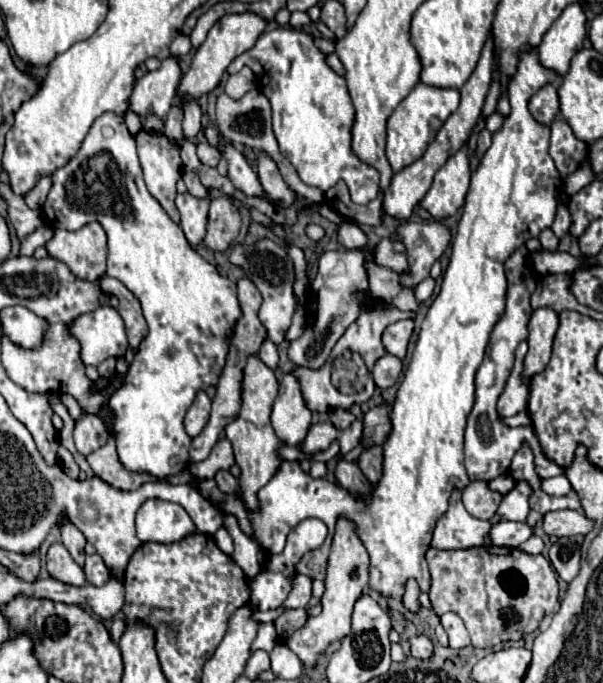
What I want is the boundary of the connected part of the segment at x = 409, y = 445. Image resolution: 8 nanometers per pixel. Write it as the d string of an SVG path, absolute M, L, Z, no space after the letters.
M532 47L532 49L528 49L528 51L522 51L522 53L518 55L516 73L508 79L508 85L506 85L506 95L508 95L508 101L510 101L512 111L510 111L508 117L504 117L502 127L500 127L496 133L492 133L492 145L490 145L490 149L482 155L480 165L478 165L478 169L476 169L474 175L472 175L470 193L468 193L466 203L464 203L464 211L462 211L462 217L460 217L460 223L458 223L458 231L456 231L456 237L454 237L454 243L452 243L452 255L450 255L450 263L448 263L448 267L446 267L446 271L444 271L444 279L442 279L440 293L436 295L436 299L432 301L432 305L430 305L430 309L428 309L428 313L426 313L426 317L424 317L424 323L422 323L422 327L420 327L420 335L418 335L418 341L416 341L416 347L414 347L414 353L412 353L412 361L410 361L410 365L408 365L408 369L406 369L406 373L404 373L404 381L402 381L402 385L400 385L400 389L398 389L398 393L396 393L396 401L394 401L392 415L390 415L390 417L392 417L392 431L390 431L390 435L388 435L388 439L386 439L386 443L384 443L384 473L382 473L382 479L378 481L378 485L372 489L372 495L370 495L368 499L364 499L364 501L358 501L358 499L350 497L350 493L348 493L346 489L338 487L336 483L330 483L330 481L326 481L326 479L314 479L314 477L310 477L308 473L304 473L304 471L300 469L298 461L282 461L280 467L278 467L278 471L274 473L274 477L258 491L258 509L256 509L256 511L250 511L250 509L248 509L248 519L250 519L250 523L252 523L254 537L256 537L256 541L258 541L262 547L266 547L270 553L282 553L284 543L286 543L286 535L288 535L288 531L294 527L294 521L304 521L304 519L308 519L308 517L316 517L316 519L320 519L320 521L326 523L326 527L328 527L328 537L326 537L324 545L318 547L316 551L306 553L306 557L302 557L302 561L296 565L298 573L308 575L310 579L324 579L324 577L326 577L326 561L328 561L330 541L332 541L332 535L334 535L334 523L336 523L336 519L338 519L340 515L346 515L348 519L352 519L352 521L356 523L358 535L360 535L360 539L362 539L362 543L364 543L364 547L366 547L366 551L368 551L368 555L370 555L370 587L372 587L372 589L376 589L380 595L390 595L390 597L400 599L400 597L404 595L404 583L406 583L408 577L414 577L414 579L418 581L418 585L420 585L422 591L428 591L428 587L430 587L430 571L428 571L424 553L426 553L428 547L430 547L430 539L432 539L434 525L436 525L438 517L442 517L442 515L446 513L446 509L448 509L448 499L450 499L452 489L454 489L456 485L468 485L468 483L470 483L470 479L468 479L468 475L466 475L466 469L464 469L464 449L462 449L462 445L464 445L464 429L466 429L466 417L468 417L468 413L470 413L470 409L472 409L472 405L474 405L474 375L476 375L476 369L480 367L480 363L482 363L482 359L484 359L484 351L486 351L486 345L488 345L492 327L496 325L496 321L498 321L498 319L502 317L502 313L504 313L504 301L506 301L504 261L506 261L526 239L538 237L538 235L544 231L544 227L550 227L552 221L554 221L554 215L556 215L556 207L558 207L556 197L558 197L558 193L560 193L560 175L558 175L558 171L556 171L556 167L554 167L554 161L552 161L550 155L548 155L550 129L548 129L546 125L534 121L534 117L532 117L530 111L528 111L528 99L530 99L540 87L544 87L544 85L550 83L550 81L560 81L560 77L558 77L552 69L542 67L542 63L540 63L540 59L538 59L538 49L536 49L536 47Z

